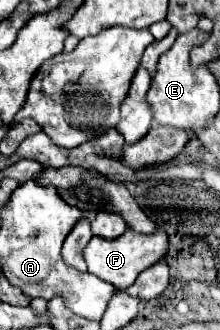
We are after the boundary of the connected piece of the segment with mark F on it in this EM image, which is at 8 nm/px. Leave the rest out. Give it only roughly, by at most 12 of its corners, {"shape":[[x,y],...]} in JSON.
{"shape":[[127,228],[85,246],[91,274],[127,290],[167,256],[167,234]]}

